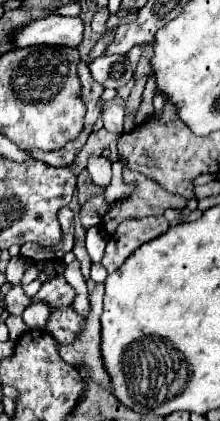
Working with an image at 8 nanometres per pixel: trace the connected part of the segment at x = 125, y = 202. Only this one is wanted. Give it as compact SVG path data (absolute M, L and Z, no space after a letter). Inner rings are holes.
M118 154L123 170L123 181L134 184L135 190L114 202L114 206L106 212L102 220L102 228L110 234L116 230L116 222L136 216L162 216L168 208L183 209L187 206L187 200L164 190L159 184L146 178L143 174L130 170L126 161ZM138 212L138 214L136 214Z

